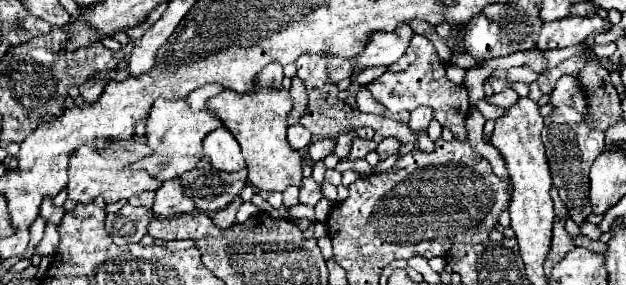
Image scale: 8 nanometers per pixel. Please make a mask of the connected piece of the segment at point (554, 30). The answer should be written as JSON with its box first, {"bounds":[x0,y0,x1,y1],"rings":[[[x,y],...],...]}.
{"bounds":[536,16,608,50],"rings":[[[568,16],[562,20],[544,22],[536,46],[546,50],[546,48],[566,48],[566,46],[582,44],[590,34],[606,32],[606,26],[608,20],[600,16],[590,16],[590,18]]]}

